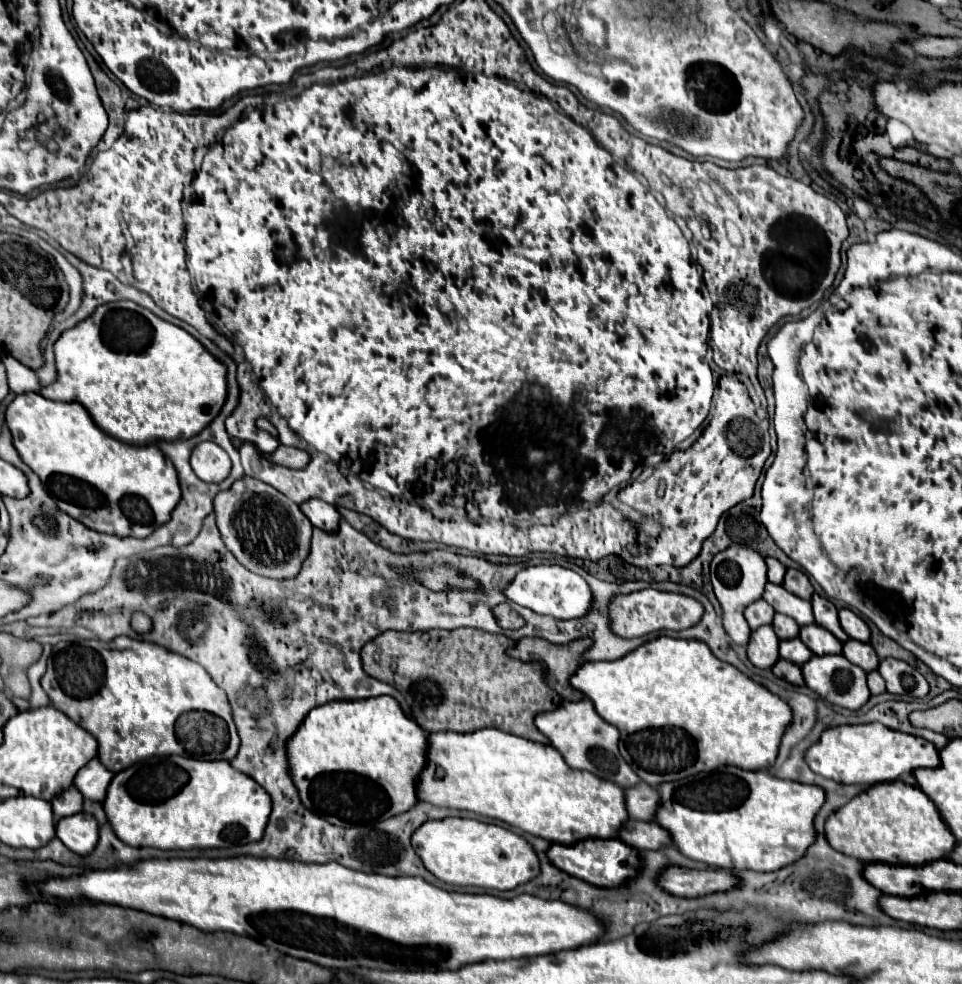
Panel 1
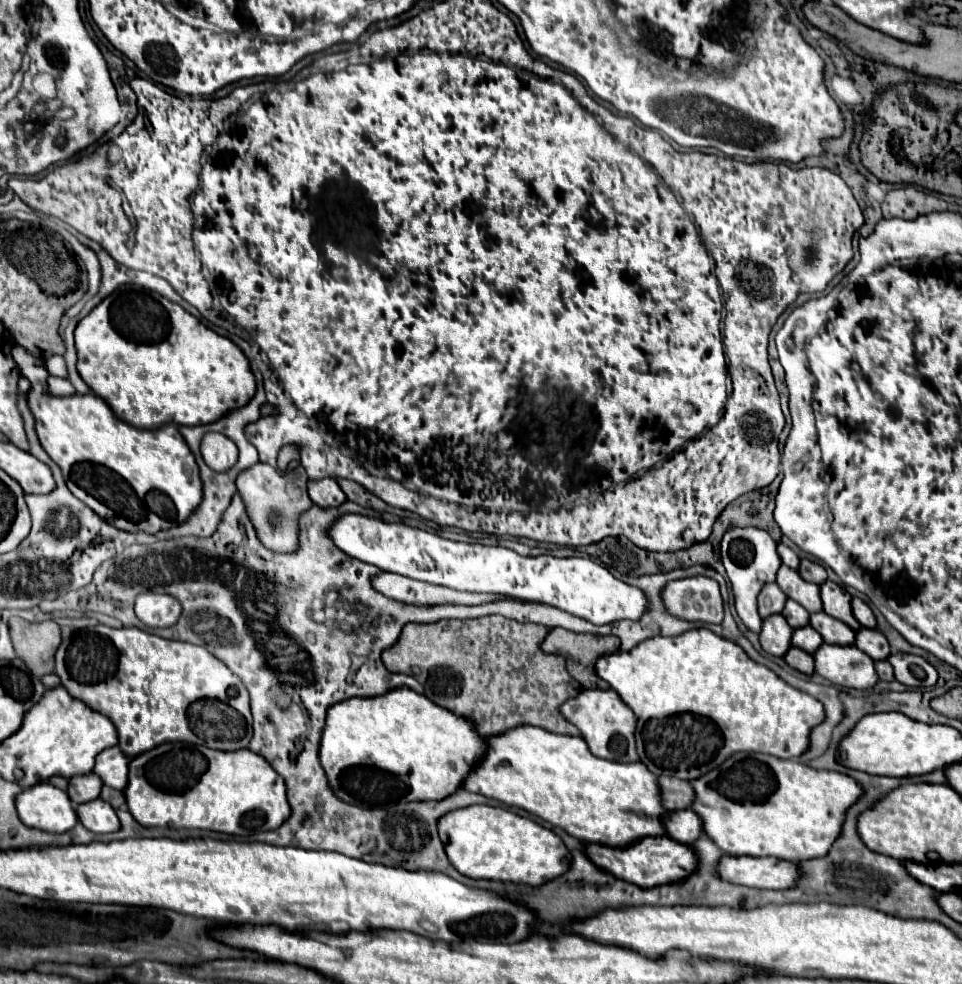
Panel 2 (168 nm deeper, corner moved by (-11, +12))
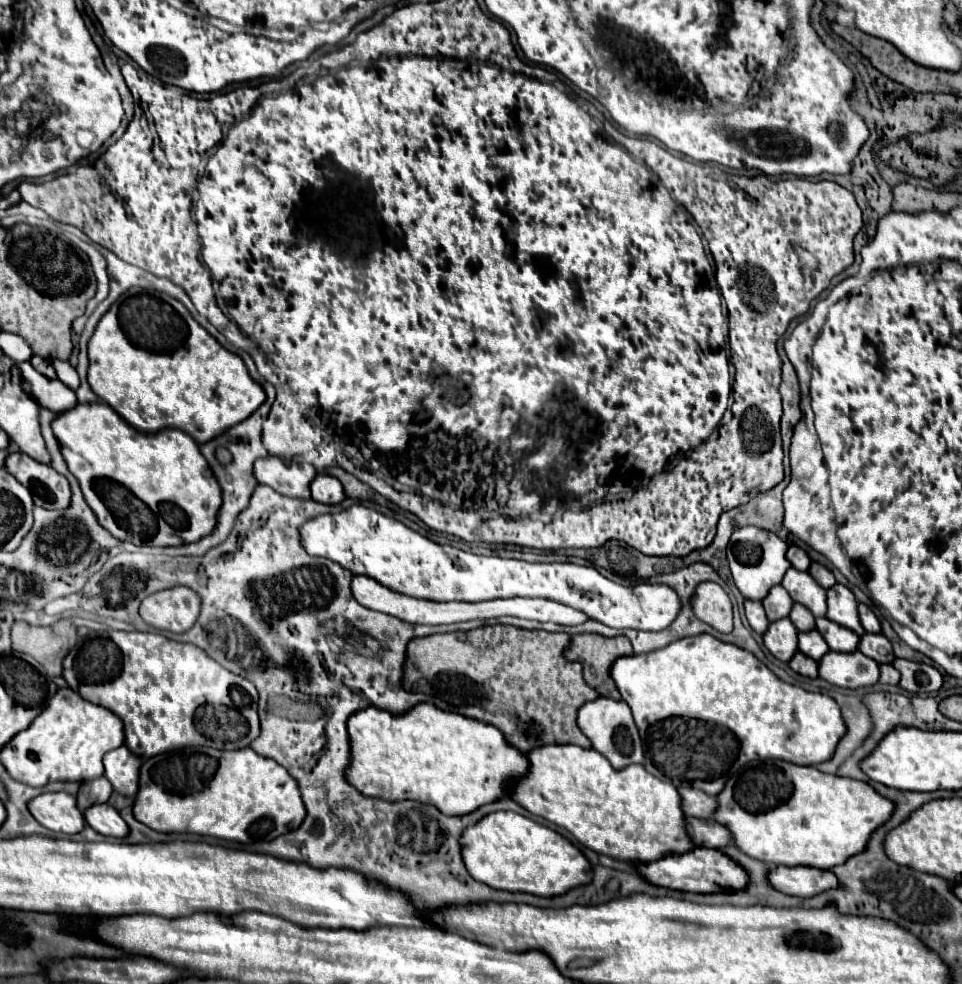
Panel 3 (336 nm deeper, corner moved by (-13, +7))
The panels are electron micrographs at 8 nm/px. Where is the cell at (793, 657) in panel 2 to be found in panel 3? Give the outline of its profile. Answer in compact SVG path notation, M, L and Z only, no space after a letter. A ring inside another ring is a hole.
M797 652L797 654L791 658L789 666L791 666L795 672L803 674L803 676L817 678L817 662L815 662L813 658L807 658L807 656L801 654L801 652Z

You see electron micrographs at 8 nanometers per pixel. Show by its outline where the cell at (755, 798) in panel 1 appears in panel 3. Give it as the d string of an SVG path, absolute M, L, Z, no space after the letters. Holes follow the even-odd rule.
M783 760L747 764L747 768L739 770L727 780L725 788L717 796L717 802L719 808L715 810L713 818L727 826L733 844L743 850L743 854L767 864L813 866L821 870L845 864L849 856L859 854L865 848L869 834L893 812L893 802L877 794L867 782L825 774L815 766L797 766Z

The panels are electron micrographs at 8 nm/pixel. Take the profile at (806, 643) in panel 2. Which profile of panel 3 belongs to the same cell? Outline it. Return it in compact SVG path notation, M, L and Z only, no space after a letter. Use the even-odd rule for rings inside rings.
M809 630L798 634L798 650L813 660L821 660L821 656L829 650L829 646L817 630Z

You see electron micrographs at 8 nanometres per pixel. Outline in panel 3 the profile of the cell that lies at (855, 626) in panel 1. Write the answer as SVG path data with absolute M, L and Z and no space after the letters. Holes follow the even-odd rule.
M859 604L859 620L861 620L865 632L881 632L881 624L879 624L877 616L865 604Z

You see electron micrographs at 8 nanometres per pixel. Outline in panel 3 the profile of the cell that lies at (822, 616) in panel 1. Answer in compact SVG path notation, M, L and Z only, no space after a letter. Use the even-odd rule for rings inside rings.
M835 584L833 588L827 590L827 618L837 622L839 626L853 630L857 636L865 634L865 630L859 622L859 616L857 616L855 596L843 584Z

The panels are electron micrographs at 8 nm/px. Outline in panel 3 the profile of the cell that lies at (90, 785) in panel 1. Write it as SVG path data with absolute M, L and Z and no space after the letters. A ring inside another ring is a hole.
M125 746L115 748L103 756L105 778L111 782L115 792L119 792L123 796L135 796L137 794L141 762L143 760L135 754L131 754Z

